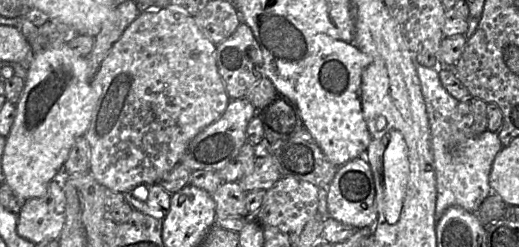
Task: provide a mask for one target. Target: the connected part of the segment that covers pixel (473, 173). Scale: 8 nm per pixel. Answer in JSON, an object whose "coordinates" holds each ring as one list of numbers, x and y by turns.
{"coordinates":[[416,65,416,68,429,120,437,189,437,219,452,206,461,207,475,214,484,199,492,193,489,175,492,163,503,145,496,132,487,130,468,140,462,148,451,148,451,121,454,120,454,112,456,112,459,101,452,97,442,86,438,68,429,68,422,65]]}

